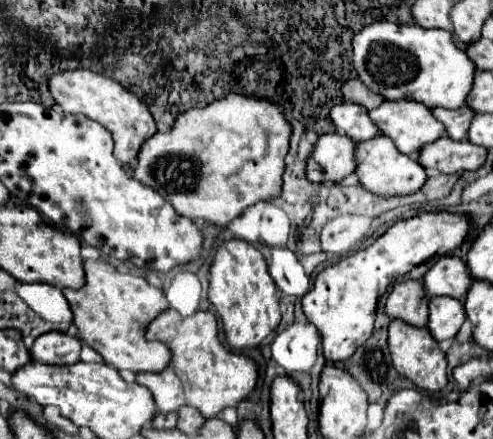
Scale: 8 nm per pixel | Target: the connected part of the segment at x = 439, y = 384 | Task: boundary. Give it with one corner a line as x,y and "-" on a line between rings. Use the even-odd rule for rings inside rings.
400,319
392,321
388,327
388,349
392,363
398,371
400,377
412,381
416,387
428,391
428,393
440,393
446,383
448,383
448,373
446,373
446,357
438,349
438,341
432,339
432,335
426,331
426,327
410,327
408,323
402,323

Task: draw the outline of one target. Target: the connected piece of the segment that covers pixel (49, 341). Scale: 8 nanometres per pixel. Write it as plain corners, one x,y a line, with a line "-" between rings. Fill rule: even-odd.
52,331
36,337
34,345
30,347
30,357
48,365
70,365
78,361
80,347
82,343
78,337

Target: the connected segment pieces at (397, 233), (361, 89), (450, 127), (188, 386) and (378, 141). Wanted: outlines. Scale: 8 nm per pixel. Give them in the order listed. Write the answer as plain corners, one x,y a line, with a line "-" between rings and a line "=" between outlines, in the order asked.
420,213
394,223
370,247
322,269
316,275
312,289
302,299
302,311
322,337
324,359
330,363
346,361
356,347
366,343
366,339
372,335
378,297
386,293
390,283
394,283
398,277
404,277
412,267
458,249
468,237
470,229
472,219
462,213
=
360,79
344,81
344,85
342,85
342,99
350,101
350,103
356,103
356,105
362,105
368,111
378,107
384,101
382,95
374,95
=
460,107
460,109
432,109
432,115
436,119
440,119
440,123
444,123
446,127
446,135
448,139
454,139
454,141
462,141
468,133
468,127
470,127
470,121
474,117
472,109
470,107
=
166,309
166,311
162,311
160,317
156,317
156,319
152,319
152,323
148,323
144,335
146,335
146,339
152,339
152,341
160,341
160,343
164,341
164,345
168,345
168,349
172,351
172,363
168,367
164,367
164,371
160,371
160,373
136,373
136,381
152,391
156,407
160,413
178,411
180,407
190,405
190,407
196,407
206,417
216,417
220,409
236,407
256,387
256,379
258,379
256,363
252,359
240,355
240,353
230,353
220,343
216,317
210,311
196,311
190,317
182,317
174,309
=
376,135
368,141
356,143
356,171
354,173
358,175
360,185
364,185
368,191
374,191
374,195
380,195
380,197
414,193
426,181
424,169
412,157
400,153
386,135

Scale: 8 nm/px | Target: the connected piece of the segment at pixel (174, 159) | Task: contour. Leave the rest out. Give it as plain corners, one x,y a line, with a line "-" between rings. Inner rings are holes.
230,93
202,109
188,109
178,115
172,129
156,133
144,141
138,153
138,165
134,177
154,187
164,199
168,199
180,215
192,219
210,219
216,225
226,227
246,207
256,201
270,201
280,195
284,155
290,149
292,125
284,115
284,107
270,101
242,93

